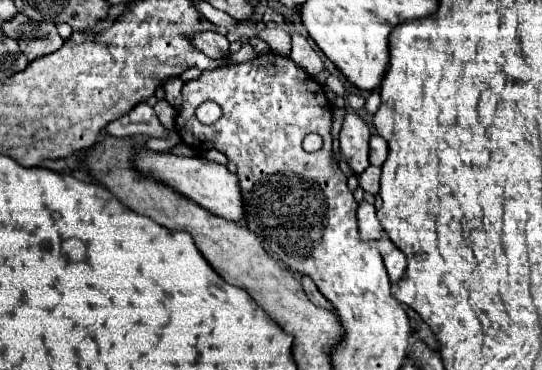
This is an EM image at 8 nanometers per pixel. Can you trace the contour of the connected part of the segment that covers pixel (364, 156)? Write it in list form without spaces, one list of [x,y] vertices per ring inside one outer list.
[[[347,113],[339,135],[339,153],[357,175],[361,175],[369,165],[369,137],[369,127],[355,113]]]

